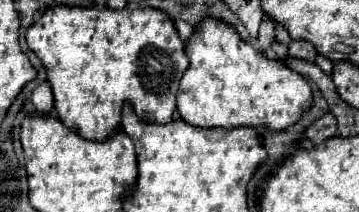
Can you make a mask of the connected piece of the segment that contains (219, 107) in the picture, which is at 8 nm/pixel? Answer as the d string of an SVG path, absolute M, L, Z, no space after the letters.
M204 19L200 29L196 29L194 37L188 41L186 55L190 59L190 67L180 81L178 113L186 123L194 127L234 129L244 125L244 127L268 127L272 131L284 131L290 125L298 123L302 115L312 107L310 85L300 73L292 71L282 61L268 59L264 53L256 51L250 43L244 43L240 35L226 23L220 23L216 19Z

